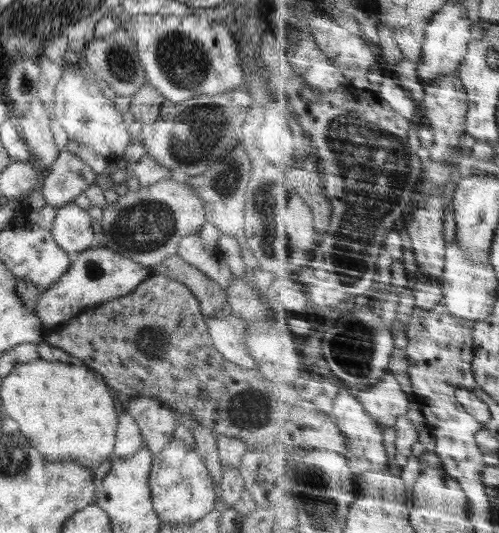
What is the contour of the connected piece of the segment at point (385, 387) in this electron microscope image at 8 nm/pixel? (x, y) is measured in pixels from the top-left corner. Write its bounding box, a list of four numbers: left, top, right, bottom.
[360,372,412,428]

